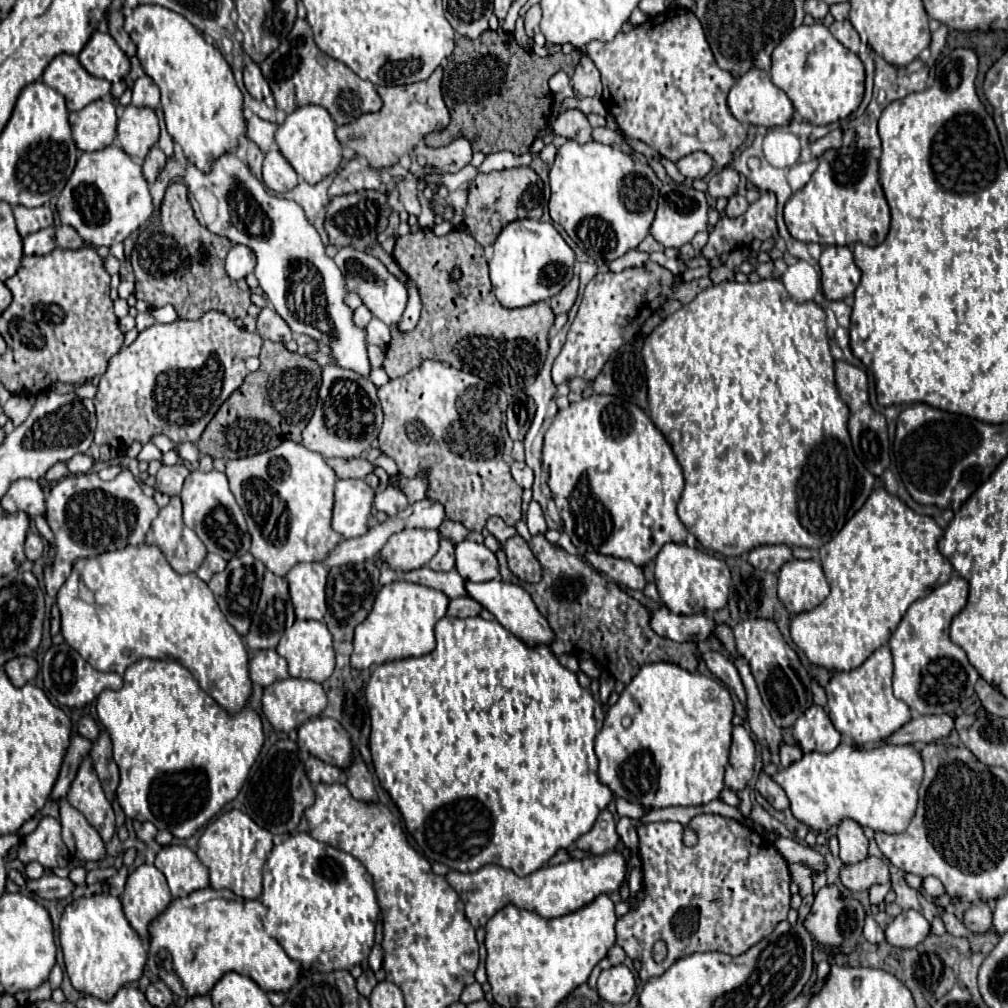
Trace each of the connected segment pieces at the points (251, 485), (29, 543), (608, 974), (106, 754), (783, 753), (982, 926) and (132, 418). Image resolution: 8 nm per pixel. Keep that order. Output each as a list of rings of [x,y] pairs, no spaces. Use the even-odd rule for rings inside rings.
[[[284,441],[276,449],[226,461],[226,477],[236,503],[246,515],[252,537],[250,553],[274,575],[286,575],[298,563],[322,563],[342,541],[342,535],[331,527],[336,475],[320,453]]]
[[[28,533],[28,537],[26,537],[26,557],[28,557],[28,561],[40,559],[42,553],[44,553],[42,537],[36,535],[36,533]]]
[[[616,965],[600,973],[596,991],[602,999],[614,1005],[624,1005],[632,999],[636,991],[636,981],[634,981],[632,971],[626,965]]]
[[[102,731],[100,737],[94,741],[90,757],[94,761],[94,769],[100,777],[100,783],[102,783],[102,789],[104,789],[106,797],[110,801],[114,801],[116,787],[118,787],[118,767],[112,759],[112,741],[110,741],[106,731]]]
[[[782,743],[782,747],[780,747],[780,761],[782,761],[784,767],[788,767],[794,761],[798,761],[802,755],[803,751],[800,751],[798,747],[790,747],[786,743]]]
[[[974,903],[964,913],[964,925],[972,933],[988,933],[992,929],[992,909],[986,903]]]
[[[208,311],[204,317],[196,321],[176,319],[174,323],[162,325],[154,323],[144,329],[130,347],[122,347],[116,353],[106,373],[100,377],[98,393],[94,399],[98,427],[96,427],[96,443],[110,445],[116,451],[126,451],[132,441],[148,443],[152,435],[166,435],[174,443],[194,443],[202,435],[204,427],[216,415],[218,407],[236,391],[248,369],[244,361],[252,355],[258,355],[262,347],[262,337],[258,333],[250,333],[244,327],[238,327],[226,313]]]

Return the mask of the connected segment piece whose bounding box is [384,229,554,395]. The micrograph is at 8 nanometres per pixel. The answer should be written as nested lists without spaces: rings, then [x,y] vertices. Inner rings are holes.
[[[420,229],[396,241],[394,259],[400,265],[400,269],[408,273],[420,289],[422,317],[420,323],[408,333],[398,333],[396,327],[392,327],[392,339],[386,347],[386,359],[384,359],[384,371],[388,373],[390,379],[406,375],[414,367],[418,367],[424,359],[434,359],[448,363],[460,371],[478,375],[480,379],[504,389],[508,395],[524,391],[530,383],[534,383],[538,371],[542,369],[542,363],[546,361],[548,329],[554,323],[554,313],[550,311],[550,305],[546,301],[538,301],[522,309],[502,307],[492,293],[484,249],[478,241],[474,241],[470,233],[456,229],[444,237],[436,237],[430,229]],[[454,267],[460,267],[462,271],[462,277],[456,283],[450,279]]]

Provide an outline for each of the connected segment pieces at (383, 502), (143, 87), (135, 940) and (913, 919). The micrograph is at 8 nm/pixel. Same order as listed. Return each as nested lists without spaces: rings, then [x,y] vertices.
[[[388,485],[384,491],[380,491],[376,495],[374,507],[378,511],[384,511],[386,515],[396,515],[398,511],[404,511],[408,507],[408,501],[406,501],[406,495],[400,489],[394,489],[394,487]]]
[[[138,77],[132,87],[132,105],[134,107],[156,107],[160,103],[160,89],[158,85],[148,77]]]
[[[96,893],[68,903],[58,925],[58,939],[68,977],[80,993],[110,1001],[120,987],[142,977],[146,965],[144,943],[124,917],[120,899],[110,893]]]
[[[902,911],[886,929],[886,941],[894,947],[914,947],[926,939],[930,933],[930,923],[920,911]]]

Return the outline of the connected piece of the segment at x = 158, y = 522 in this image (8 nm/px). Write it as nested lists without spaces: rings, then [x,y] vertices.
[[[170,497],[170,503],[160,509],[146,535],[146,543],[158,545],[170,567],[182,575],[194,573],[206,557],[204,543],[182,521],[180,497]]]

